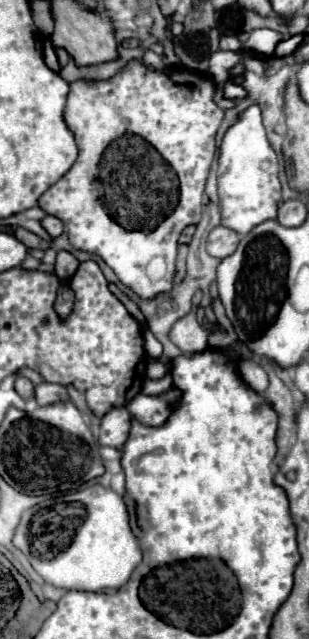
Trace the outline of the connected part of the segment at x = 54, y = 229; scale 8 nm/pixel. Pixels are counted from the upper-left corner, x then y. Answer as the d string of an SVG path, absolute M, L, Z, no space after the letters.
M46 216L46 218L42 220L42 226L44 226L44 230L46 230L52 238L56 238L56 236L60 236L60 234L64 232L64 224L62 224L58 218L54 218L54 216Z

